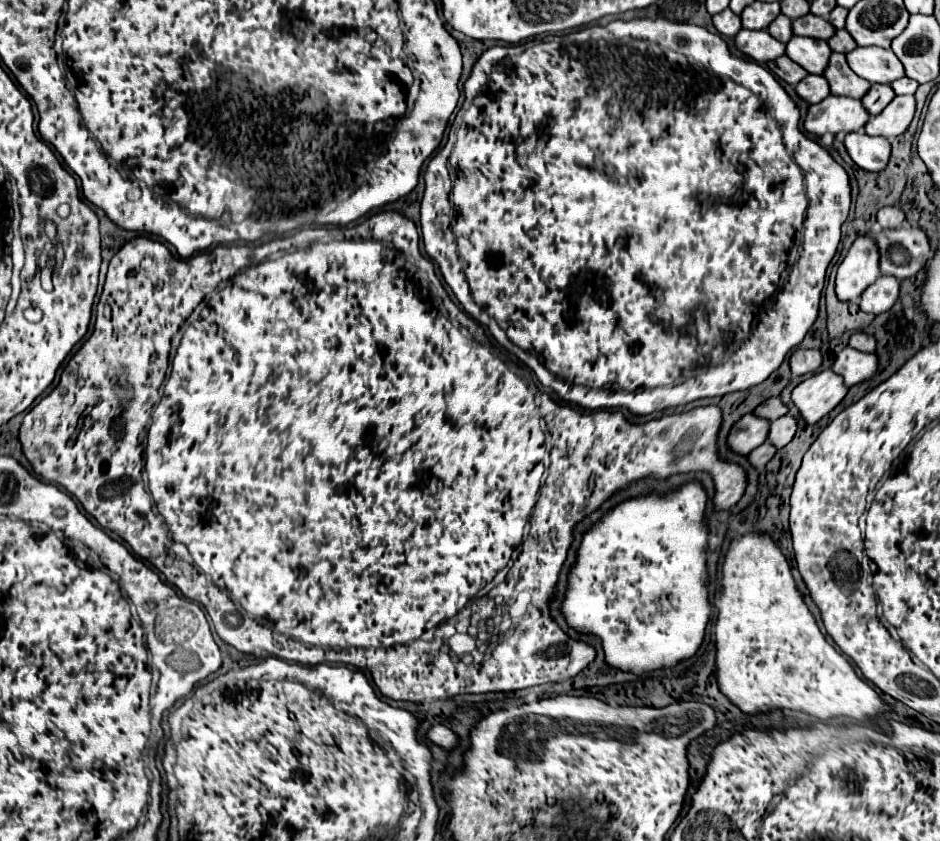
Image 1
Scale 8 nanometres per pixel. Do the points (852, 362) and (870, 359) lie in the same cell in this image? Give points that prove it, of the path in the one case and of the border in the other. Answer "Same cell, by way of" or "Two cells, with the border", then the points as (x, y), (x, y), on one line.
Same cell, by way of (854, 365)

